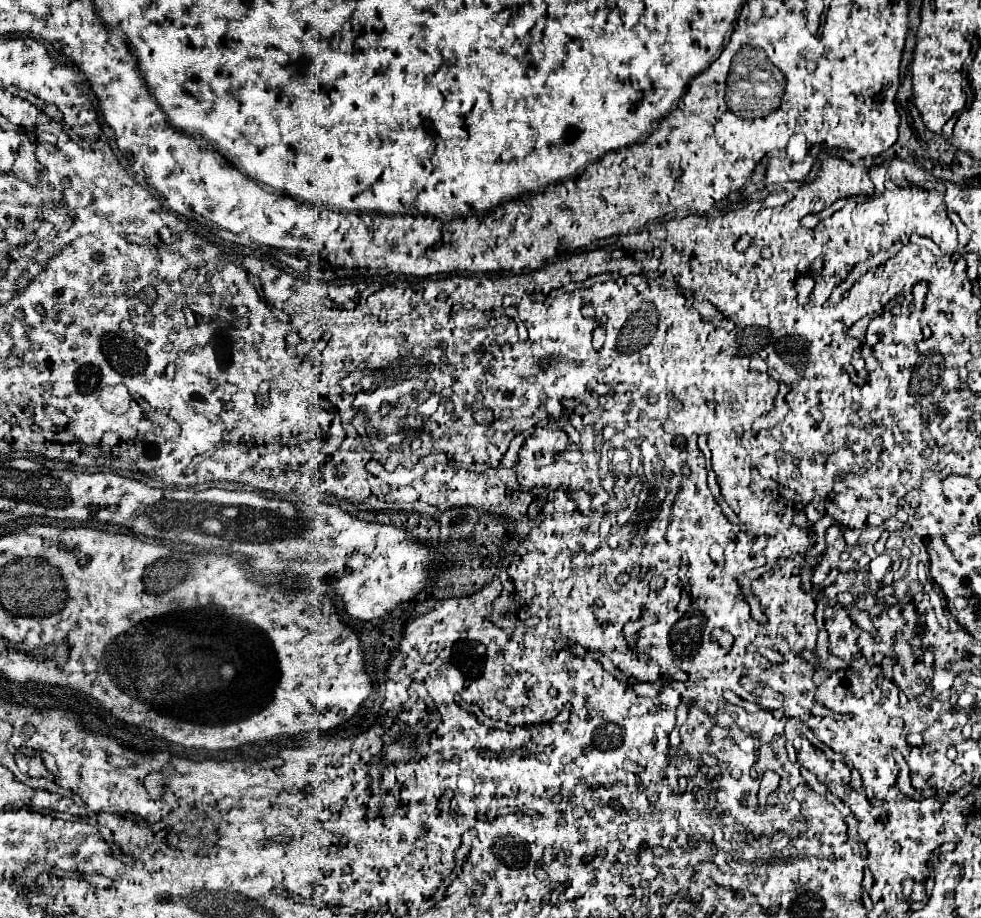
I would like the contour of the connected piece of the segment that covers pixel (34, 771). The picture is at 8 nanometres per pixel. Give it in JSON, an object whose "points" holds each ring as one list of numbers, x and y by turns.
{"points":[[33,755,32,769,27,769,27,774,33,778,49,777,49,772,45,768,42,758,38,755]]}

